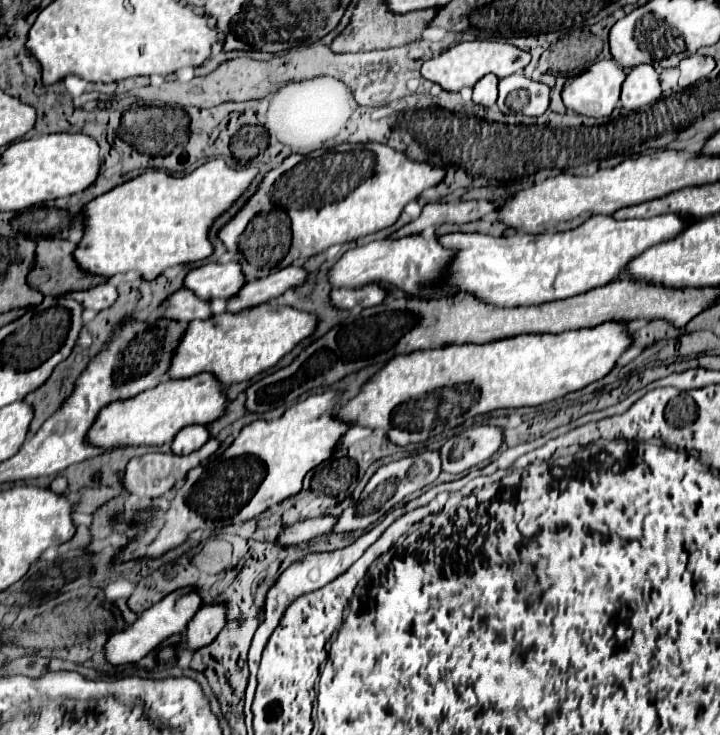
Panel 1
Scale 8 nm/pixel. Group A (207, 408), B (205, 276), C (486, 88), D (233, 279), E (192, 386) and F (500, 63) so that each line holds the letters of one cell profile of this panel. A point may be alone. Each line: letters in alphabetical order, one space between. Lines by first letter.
A E
B D
C
F

